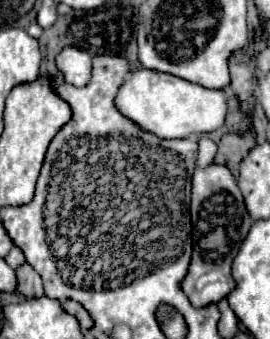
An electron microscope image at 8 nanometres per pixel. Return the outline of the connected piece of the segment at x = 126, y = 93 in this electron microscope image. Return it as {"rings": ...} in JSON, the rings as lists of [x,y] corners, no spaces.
{"rings":[[[146,68],[128,74],[114,104],[128,120],[134,120],[134,124],[158,138],[190,138],[206,134],[218,130],[226,116],[226,96],[222,90],[208,90],[188,80]]]}

